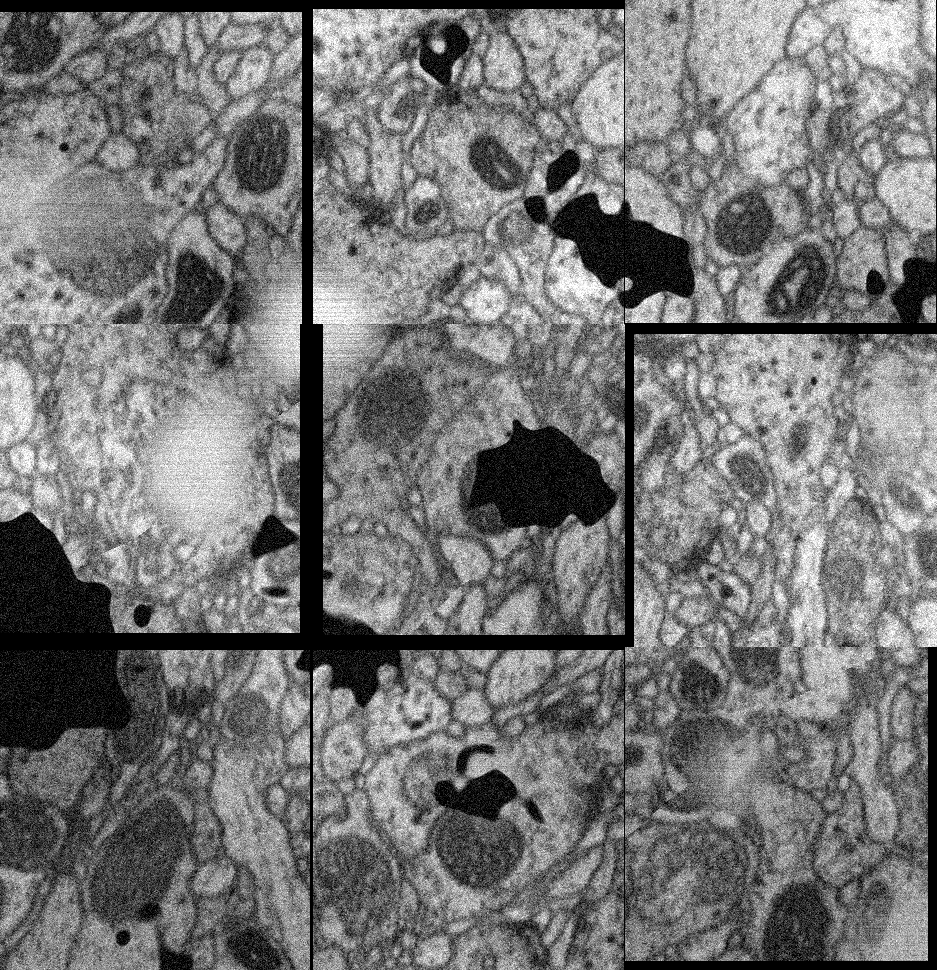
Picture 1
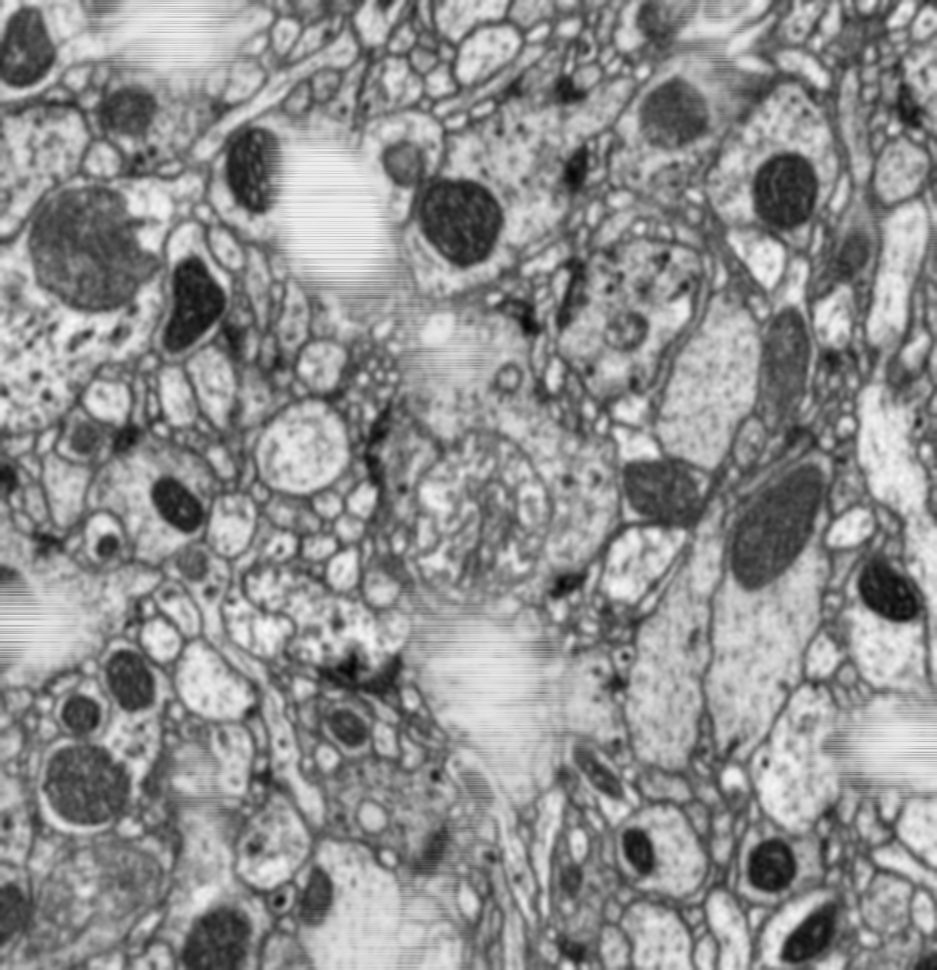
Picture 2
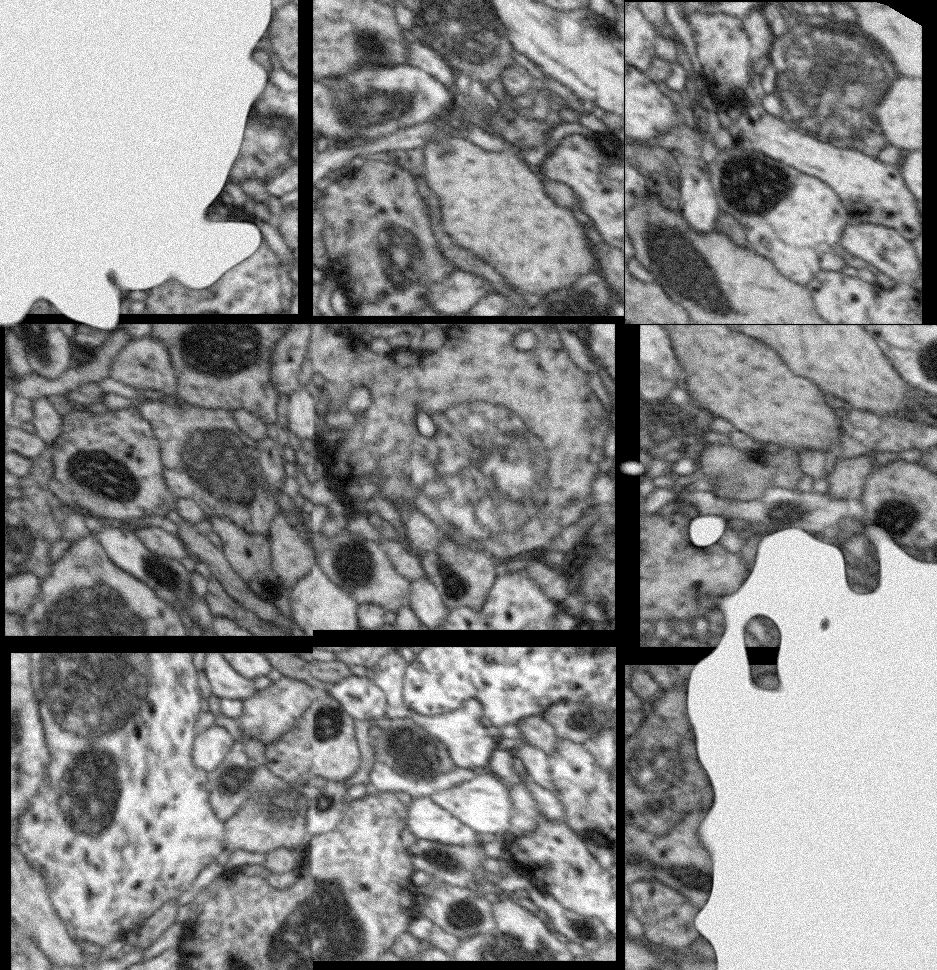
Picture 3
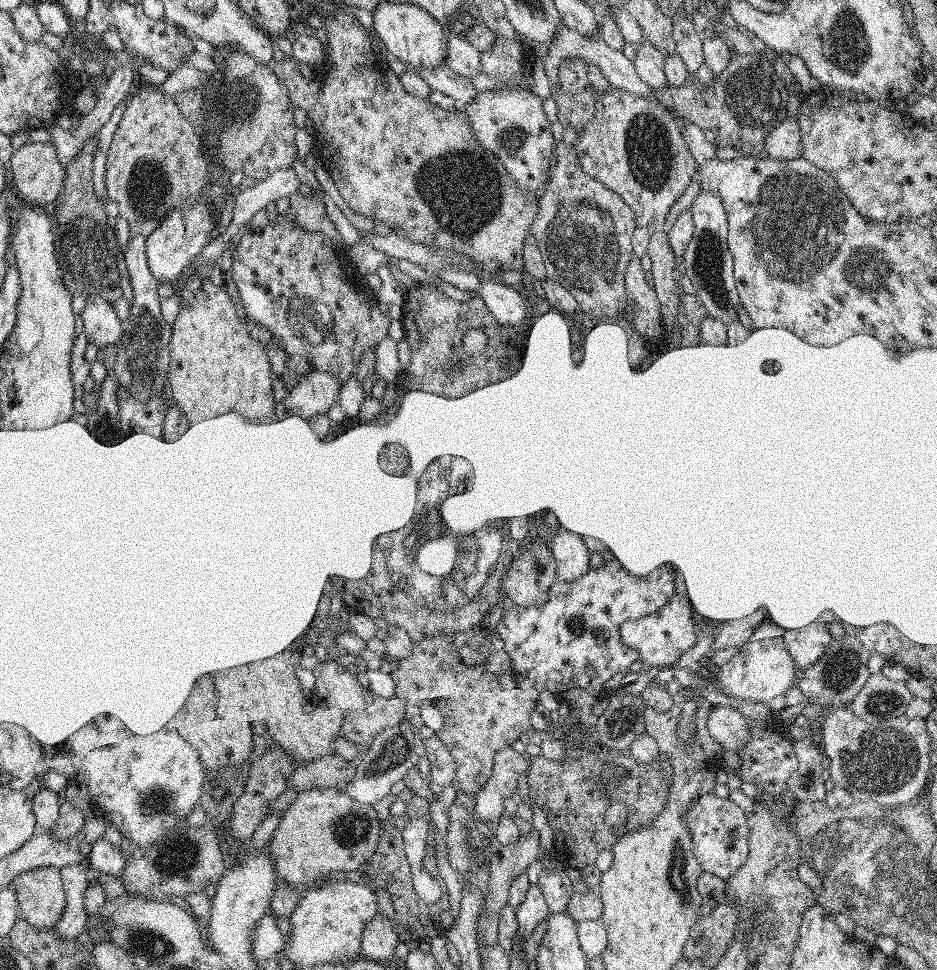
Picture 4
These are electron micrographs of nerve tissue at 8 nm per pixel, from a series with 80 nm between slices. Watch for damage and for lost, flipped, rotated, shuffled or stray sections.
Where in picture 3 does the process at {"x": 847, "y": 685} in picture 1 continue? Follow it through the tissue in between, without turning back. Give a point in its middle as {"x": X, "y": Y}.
{"x": 479, "y": 806}

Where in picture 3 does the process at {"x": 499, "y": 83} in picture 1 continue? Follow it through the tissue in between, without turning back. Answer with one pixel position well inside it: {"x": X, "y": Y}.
{"x": 225, "y": 682}

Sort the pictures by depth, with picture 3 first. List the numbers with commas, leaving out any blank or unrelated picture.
3, 4, 2, 1

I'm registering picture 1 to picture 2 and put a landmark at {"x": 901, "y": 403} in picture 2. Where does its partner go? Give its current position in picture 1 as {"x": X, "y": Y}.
{"x": 253, "y": 747}

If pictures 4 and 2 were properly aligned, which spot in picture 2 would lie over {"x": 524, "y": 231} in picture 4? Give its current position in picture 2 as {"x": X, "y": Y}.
{"x": 408, "y": 256}

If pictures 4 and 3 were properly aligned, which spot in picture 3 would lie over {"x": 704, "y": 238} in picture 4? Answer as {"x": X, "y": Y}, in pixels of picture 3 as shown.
{"x": 152, "y": 565}

